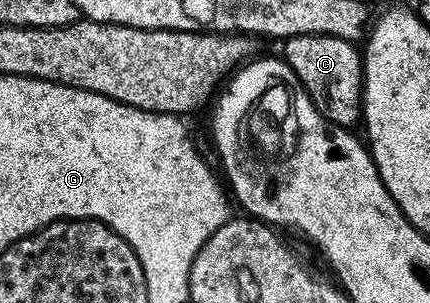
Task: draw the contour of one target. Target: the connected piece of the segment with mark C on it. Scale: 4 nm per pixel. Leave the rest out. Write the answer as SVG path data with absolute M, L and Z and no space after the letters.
M294 35L282 47L283 62L291 66L315 108L330 123L354 128L363 113L363 56L360 48L352 40L332 35Z

